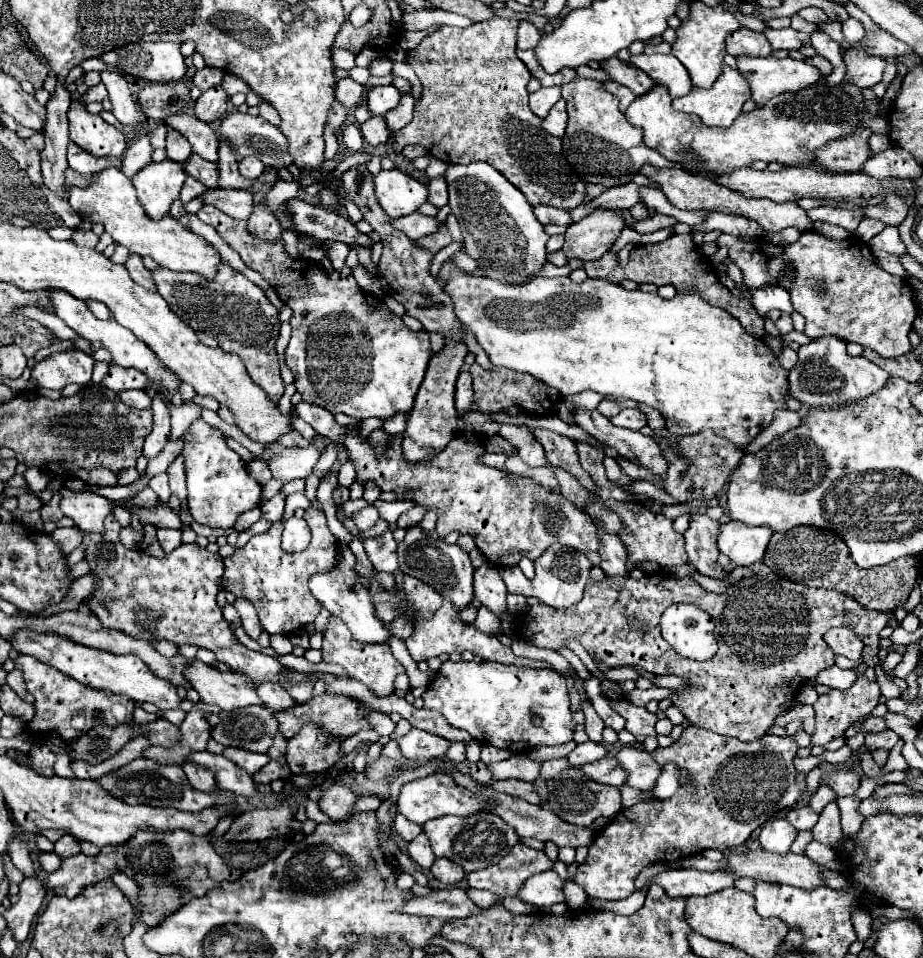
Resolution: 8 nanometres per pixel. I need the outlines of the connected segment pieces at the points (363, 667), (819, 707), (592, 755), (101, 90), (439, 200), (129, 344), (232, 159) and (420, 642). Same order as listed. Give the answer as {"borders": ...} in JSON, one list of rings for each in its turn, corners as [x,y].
{"borders":[[[[331,616],[329,619],[321,650],[323,662],[341,664],[349,676],[363,682],[371,692],[377,692],[377,696],[389,696],[395,690],[393,688],[395,678],[405,672],[405,668],[393,658],[391,648],[387,644],[371,646],[371,644],[361,644],[361,642],[353,640],[353,636],[349,636],[349,630],[345,628],[345,624],[341,624],[341,620],[337,620],[336,616]]],[[[861,674],[859,680],[855,682],[855,686],[851,686],[849,690],[829,690],[827,694],[821,694],[817,698],[817,702],[813,704],[815,708],[815,716],[817,716],[817,726],[815,726],[815,734],[811,736],[811,744],[817,744],[817,746],[825,746],[827,742],[831,742],[833,738],[837,736],[843,736],[845,730],[865,718],[867,714],[871,714],[871,710],[879,704],[879,696],[881,696],[881,690],[875,682],[869,682],[865,680],[865,676]]],[[[587,740],[583,744],[577,744],[577,748],[567,758],[571,766],[581,766],[581,764],[593,764],[605,756],[607,756],[607,750],[603,748],[603,744]]],[[[97,84],[93,88],[89,88],[83,96],[81,96],[83,102],[99,102],[103,104],[105,110],[111,110],[111,102],[109,102],[109,96],[107,96],[107,88],[103,84]]],[[[439,176],[439,178],[431,178],[429,182],[429,202],[435,204],[437,208],[443,208],[447,204],[447,184],[445,184],[445,178]]],[[[51,288],[51,290],[47,290],[47,292],[49,292],[51,306],[55,308],[55,314],[57,314],[69,328],[73,328],[79,336],[83,336],[85,340],[89,340],[89,342],[97,342],[97,340],[99,340],[99,342],[103,344],[103,348],[107,348],[107,350],[113,354],[113,364],[123,366],[123,368],[135,368],[135,370],[143,372],[147,378],[151,378],[157,386],[161,386],[161,388],[165,388],[165,390],[175,390],[175,388],[179,388],[181,380],[179,380],[173,372],[165,370],[165,368],[161,366],[161,362],[157,360],[157,356],[153,354],[153,350],[151,350],[149,346],[145,346],[141,340],[137,340],[137,338],[133,336],[133,332],[129,332],[127,328],[123,328],[123,326],[117,324],[115,320],[97,320],[97,318],[89,312],[89,308],[87,308],[87,304],[85,304],[83,300],[77,300],[77,298],[73,298],[73,296],[69,296],[69,292],[65,292],[65,290]]],[[[225,138],[219,144],[219,164],[217,164],[217,168],[219,168],[217,188],[251,190],[251,192],[255,192],[257,200],[261,200],[265,196],[267,188],[271,188],[269,184],[257,184],[255,180],[243,180],[243,176],[237,172],[237,154],[233,152],[233,148],[229,146],[229,142]]],[[[443,600],[443,606],[435,612],[433,620],[429,624],[417,624],[417,628],[413,630],[413,634],[405,640],[407,644],[407,652],[411,654],[411,658],[415,658],[415,662],[421,660],[429,660],[433,656],[439,656],[443,652],[447,654],[463,654],[463,652],[471,652],[481,656],[483,660],[493,660],[493,662],[501,662],[501,664],[521,664],[521,666],[537,666],[537,668],[551,668],[551,664],[547,662],[537,662],[537,660],[529,660],[529,658],[519,658],[511,652],[509,646],[503,646],[499,638],[495,636],[487,636],[483,632],[479,632],[475,626],[467,626],[459,620],[459,612],[453,608],[453,604],[449,604],[449,600]]]]}

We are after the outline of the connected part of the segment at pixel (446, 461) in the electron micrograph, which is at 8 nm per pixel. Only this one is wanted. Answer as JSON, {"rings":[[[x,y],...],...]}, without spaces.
{"rings":[[[349,430],[349,446],[343,448],[355,464],[355,480],[361,486],[373,482],[383,492],[399,494],[397,500],[411,500],[417,506],[435,510],[437,534],[441,538],[451,532],[471,534],[481,554],[495,566],[517,566],[523,556],[537,560],[553,542],[561,542],[583,552],[593,566],[599,566],[601,542],[597,540],[591,518],[577,510],[561,494],[553,494],[533,480],[509,476],[503,470],[485,466],[481,462],[481,456],[485,454],[483,442],[469,442],[461,434],[455,434],[441,454],[417,464],[405,460],[401,442],[403,436],[395,434],[387,452],[377,456],[371,444],[361,440],[359,430]]]}

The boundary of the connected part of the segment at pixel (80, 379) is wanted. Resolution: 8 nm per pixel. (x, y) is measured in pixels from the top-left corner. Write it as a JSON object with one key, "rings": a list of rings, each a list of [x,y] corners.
{"rings":[[[81,350],[55,352],[41,362],[35,362],[31,376],[41,388],[63,390],[67,384],[87,386],[91,382],[95,360]]]}

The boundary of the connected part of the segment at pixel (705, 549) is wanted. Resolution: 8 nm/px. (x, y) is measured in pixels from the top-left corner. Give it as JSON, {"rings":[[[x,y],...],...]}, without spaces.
{"rings":[[[705,514],[695,516],[689,530],[685,532],[685,550],[689,562],[697,568],[697,572],[715,580],[727,580],[731,572],[727,572],[721,564],[717,564],[719,556],[717,532],[719,522],[707,518]]]}

